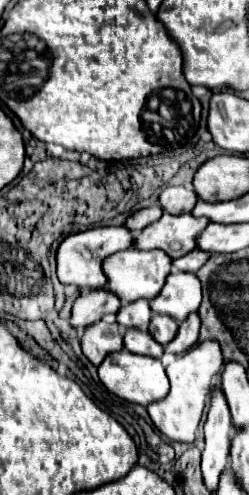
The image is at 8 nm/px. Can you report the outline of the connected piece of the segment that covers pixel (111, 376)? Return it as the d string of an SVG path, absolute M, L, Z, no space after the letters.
M122 349L118 353L110 353L98 367L98 377L104 383L104 387L114 393L120 399L126 399L130 403L138 405L150 405L154 401L160 401L168 395L168 377L164 373L164 365L158 359L152 357L140 357L136 353L130 353L128 349Z

